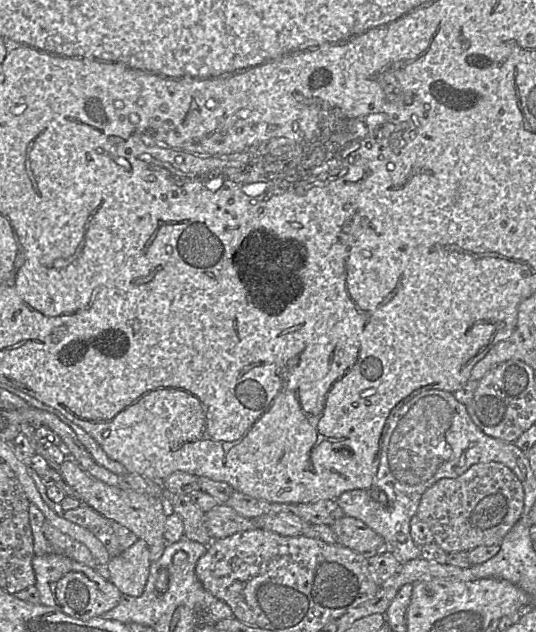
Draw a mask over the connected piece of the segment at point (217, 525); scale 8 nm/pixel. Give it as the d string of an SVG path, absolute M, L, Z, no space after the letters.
M220 504L205 513L205 526L212 539L223 539L237 532L256 529L254 520Z

